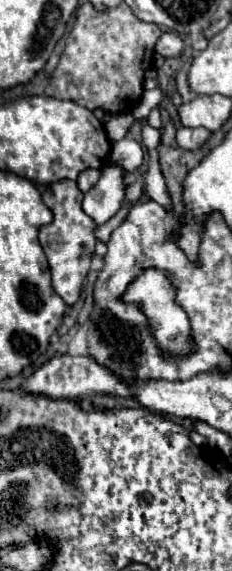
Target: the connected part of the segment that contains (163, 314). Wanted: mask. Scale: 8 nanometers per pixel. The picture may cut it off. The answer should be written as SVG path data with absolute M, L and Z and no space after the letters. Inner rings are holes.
M145 269L145 273L129 285L123 299L133 301L133 303L137 301L143 307L145 315L149 317L149 321L155 329L155 337L161 347L165 347L167 351L171 351L175 355L185 355L185 353L193 351L193 343L189 337L189 319L187 319L185 311L175 303L175 289L171 285L171 277L165 271Z

